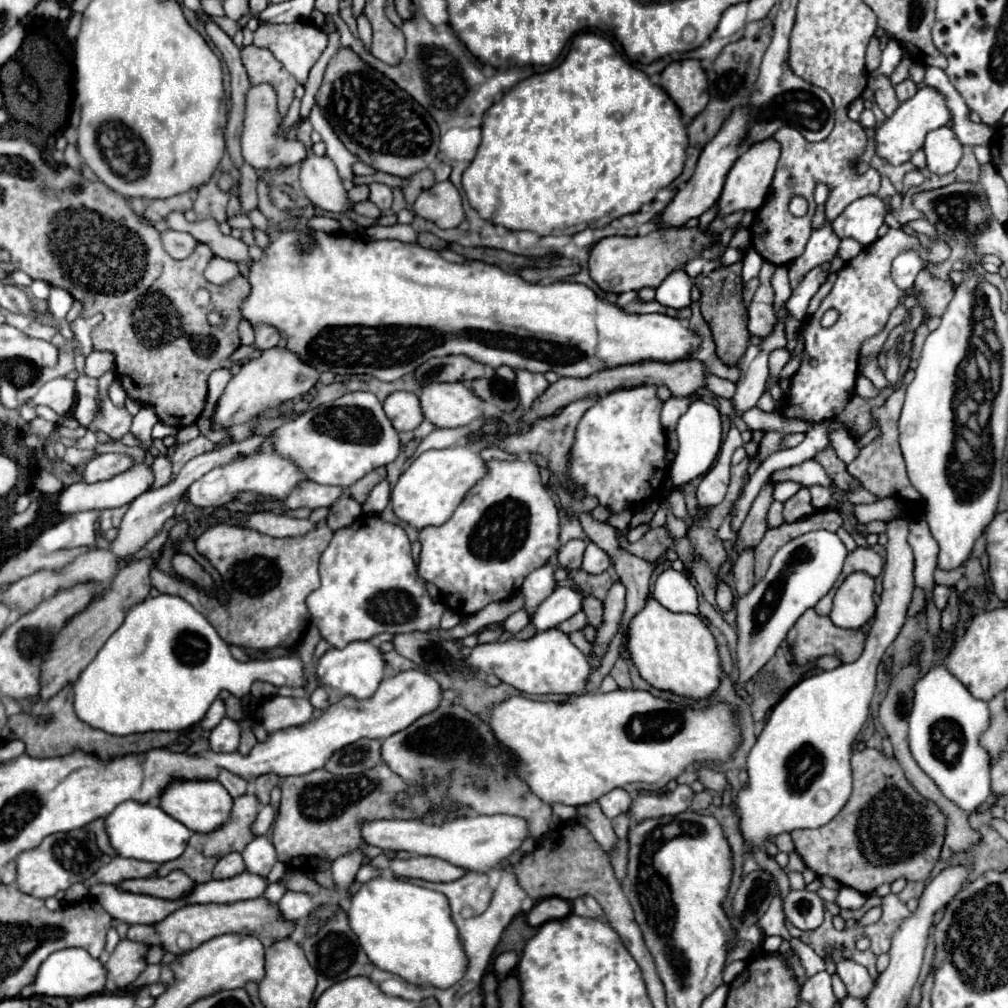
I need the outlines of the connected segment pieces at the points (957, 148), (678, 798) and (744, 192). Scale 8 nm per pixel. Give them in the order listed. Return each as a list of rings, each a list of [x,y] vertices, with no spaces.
[[[940,127],[926,135],[922,151],[926,153],[928,169],[936,175],[946,175],[956,169],[962,157],[962,143],[950,127]]]
[[[678,785],[674,791],[666,793],[642,793],[632,801],[630,815],[636,823],[664,815],[678,815],[690,807],[690,797],[694,797],[694,791],[688,785]]]
[[[770,137],[766,141],[758,141],[754,143],[748,151],[744,151],[738,161],[732,165],[728,177],[726,177],[726,183],[724,183],[724,191],[720,195],[720,211],[718,215],[728,215],[728,213],[734,213],[734,211],[756,211],[764,205],[766,201],[766,191],[772,183],[772,177],[774,177],[774,169],[776,169],[776,163],[778,163],[778,157],[780,157],[780,143]]]

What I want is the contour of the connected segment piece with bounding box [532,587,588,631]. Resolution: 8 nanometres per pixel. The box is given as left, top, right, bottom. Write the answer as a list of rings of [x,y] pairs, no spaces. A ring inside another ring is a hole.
[[[558,587],[534,613],[532,623],[538,631],[546,631],[550,627],[560,625],[570,619],[578,611],[582,611],[582,601],[588,593],[580,587]]]

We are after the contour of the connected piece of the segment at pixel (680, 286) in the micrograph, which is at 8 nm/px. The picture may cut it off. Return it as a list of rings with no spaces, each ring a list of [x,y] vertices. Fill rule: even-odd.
[[[684,269],[672,271],[656,289],[656,301],[660,301],[664,307],[682,309],[690,305],[690,289],[692,279]]]

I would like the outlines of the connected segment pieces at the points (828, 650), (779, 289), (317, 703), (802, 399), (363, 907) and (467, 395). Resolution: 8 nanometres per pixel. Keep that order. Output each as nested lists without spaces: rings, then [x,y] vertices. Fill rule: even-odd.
[[[808,609],[794,623],[792,635],[788,635],[786,641],[792,647],[792,657],[794,657],[796,665],[808,665],[808,663],[812,663],[812,661],[816,661],[818,657],[824,657],[824,655],[838,657],[842,663],[852,663],[864,651],[866,633],[864,633],[862,627],[860,629],[842,629],[842,627],[836,627],[830,621],[830,617],[820,617],[814,609]]]
[[[780,265],[776,267],[776,273],[772,277],[772,287],[774,287],[774,293],[776,293],[776,311],[780,311],[780,307],[784,305],[784,301],[790,297],[790,285],[788,285],[788,277],[786,277],[786,267]]]
[[[316,687],[314,693],[310,695],[310,703],[316,707],[316,709],[326,709],[328,707],[328,691],[324,687]]]
[[[890,228],[882,237],[882,243],[872,243],[864,247],[864,251],[860,253],[860,261],[846,263],[844,269],[840,269],[832,291],[822,299],[818,311],[804,325],[804,349],[808,357],[816,361],[816,365],[812,367],[808,361],[804,361],[792,377],[790,395],[784,397],[784,417],[802,421],[832,421],[842,413],[854,391],[858,373],[858,349],[862,341],[874,337],[886,327],[892,309],[896,309],[904,295],[890,277],[890,265],[896,255],[908,249],[914,249],[920,259],[927,262],[924,263],[926,267],[940,265],[950,257],[950,245],[942,239],[934,239],[934,245],[926,249],[918,241],[918,237],[906,235],[902,229]],[[828,309],[838,311],[838,321],[832,327],[824,329],[820,327],[820,317]]]
[[[378,877],[364,883],[362,889],[352,895],[348,919],[370,961],[412,985],[448,989],[458,983],[468,969],[468,957],[458,939],[448,897],[438,891],[422,889],[402,879]]]
[[[434,383],[422,389],[420,393],[420,405],[424,411],[424,417],[434,423],[436,427],[462,427],[462,425],[470,425],[472,421],[484,417],[480,405],[482,399],[478,395],[474,395],[474,391],[470,387],[466,387],[466,383]]]

